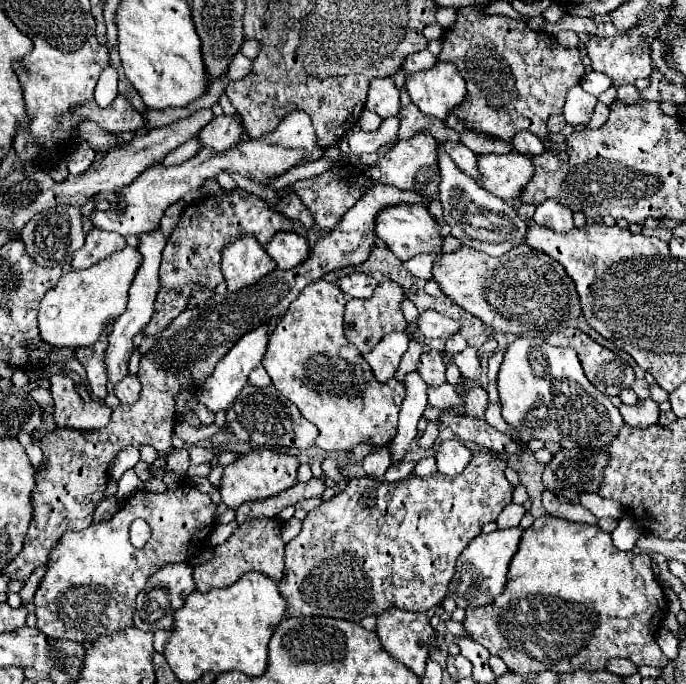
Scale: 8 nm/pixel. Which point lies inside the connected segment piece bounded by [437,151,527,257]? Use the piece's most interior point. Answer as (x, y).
(480, 220)

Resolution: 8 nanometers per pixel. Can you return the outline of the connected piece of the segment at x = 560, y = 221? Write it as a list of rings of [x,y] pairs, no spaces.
[[[547,199],[543,205],[537,207],[535,217],[533,217],[539,225],[545,225],[553,231],[569,231],[573,227],[573,217],[571,217],[571,209],[563,207],[559,201],[551,201]]]

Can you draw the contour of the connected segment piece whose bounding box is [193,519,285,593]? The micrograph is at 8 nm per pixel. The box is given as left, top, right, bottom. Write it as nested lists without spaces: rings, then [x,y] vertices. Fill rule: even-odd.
[[[257,519],[251,523],[241,523],[223,545],[215,547],[213,557],[207,563],[197,565],[193,569],[195,587],[197,591],[203,593],[213,587],[227,587],[249,571],[263,573],[279,583],[283,577],[283,551],[285,551],[285,543],[281,539],[279,523],[275,519]]]

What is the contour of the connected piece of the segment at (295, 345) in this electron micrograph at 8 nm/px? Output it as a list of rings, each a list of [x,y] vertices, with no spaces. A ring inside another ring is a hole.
[[[319,279],[307,285],[277,323],[261,365],[267,369],[277,391],[281,391],[281,395],[287,397],[293,405],[297,405],[305,419],[317,425],[317,447],[325,451],[351,451],[355,445],[367,441],[371,441],[373,445],[389,445],[397,435],[397,415],[405,397],[405,385],[395,378],[385,383],[379,383],[375,379],[369,363],[363,359],[359,349],[345,339],[343,311],[345,295],[335,283]]]

